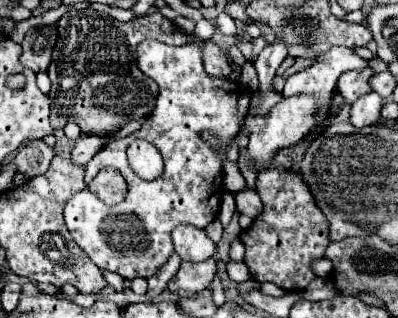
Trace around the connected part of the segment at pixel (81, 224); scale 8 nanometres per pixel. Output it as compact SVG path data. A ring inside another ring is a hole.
M189 33L189 43L179 45L179 47L165 45L161 41L143 41L137 45L137 51L135 51L137 53L137 67L159 85L157 105L139 131L103 147L85 167L85 183L91 183L91 179L107 165L113 165L115 169L119 169L127 181L127 189L129 189L127 197L123 203L107 207L85 187L77 195L73 195L65 205L65 225L67 225L73 241L89 255L89 259L99 269L115 271L123 279L135 279L135 277L147 279L165 263L165 259L173 251L171 229L177 227L177 223L193 223L195 227L207 227L217 217L217 211L221 205L221 195L223 195L223 155L227 153L227 147L239 133L241 123L249 111L251 91L235 81L229 81L223 77L211 77L203 67L203 45L205 45L205 39L201 39L195 33ZM201 131L211 131L217 139L217 147L203 141ZM133 139L145 139L145 141L153 143L159 149L159 153L163 155L165 171L159 179L143 181L131 171L131 167L127 163L125 149Z

